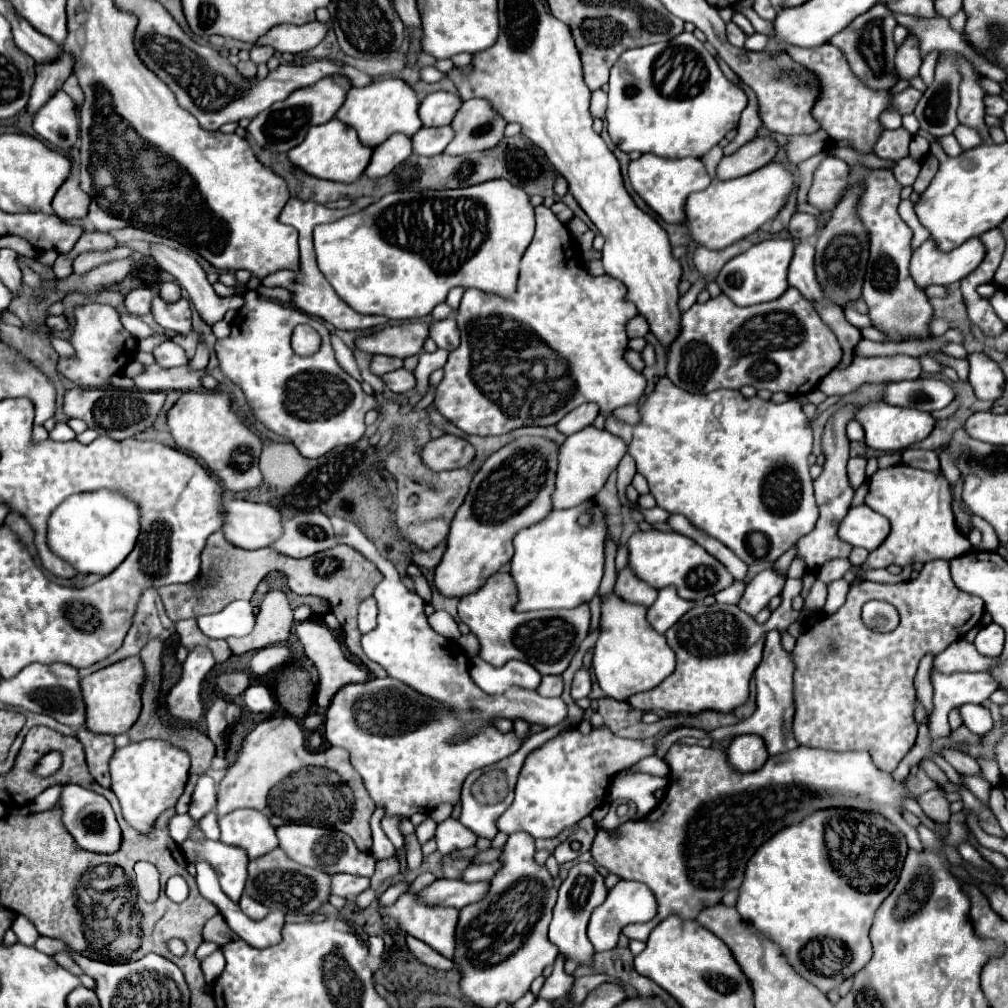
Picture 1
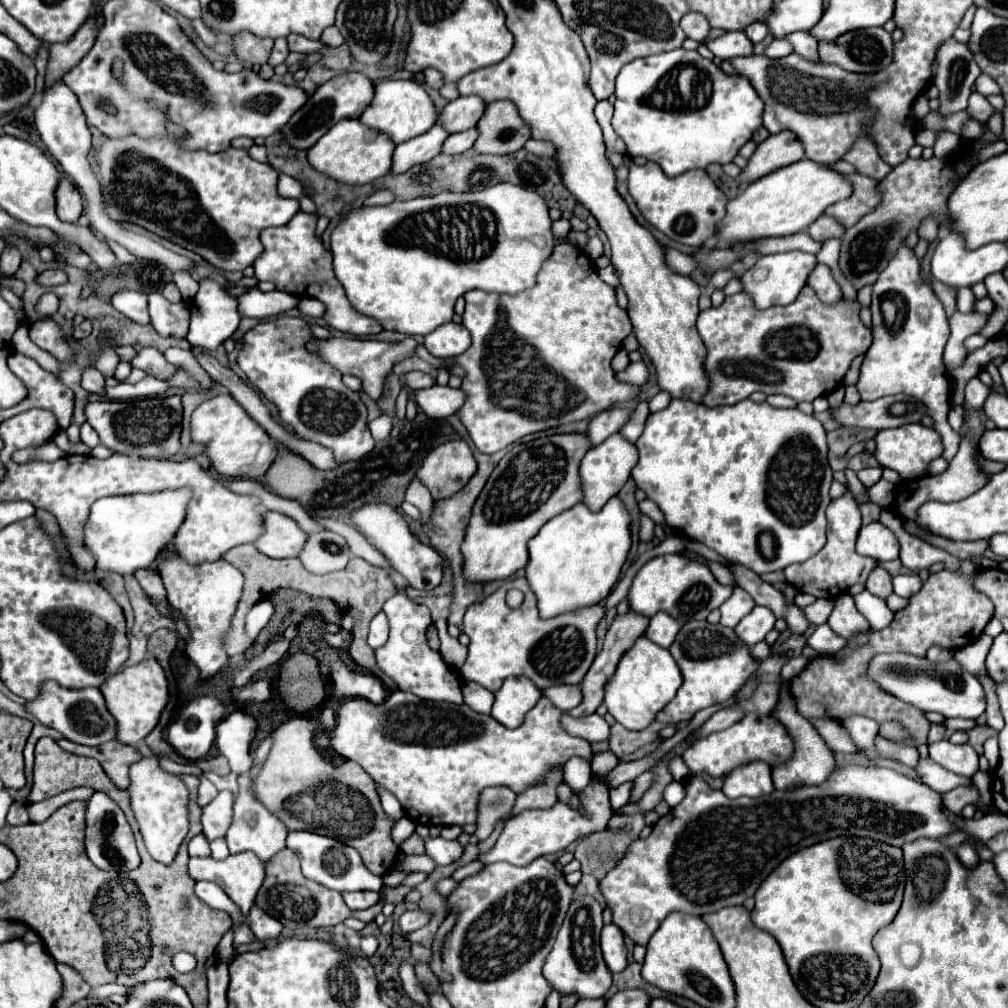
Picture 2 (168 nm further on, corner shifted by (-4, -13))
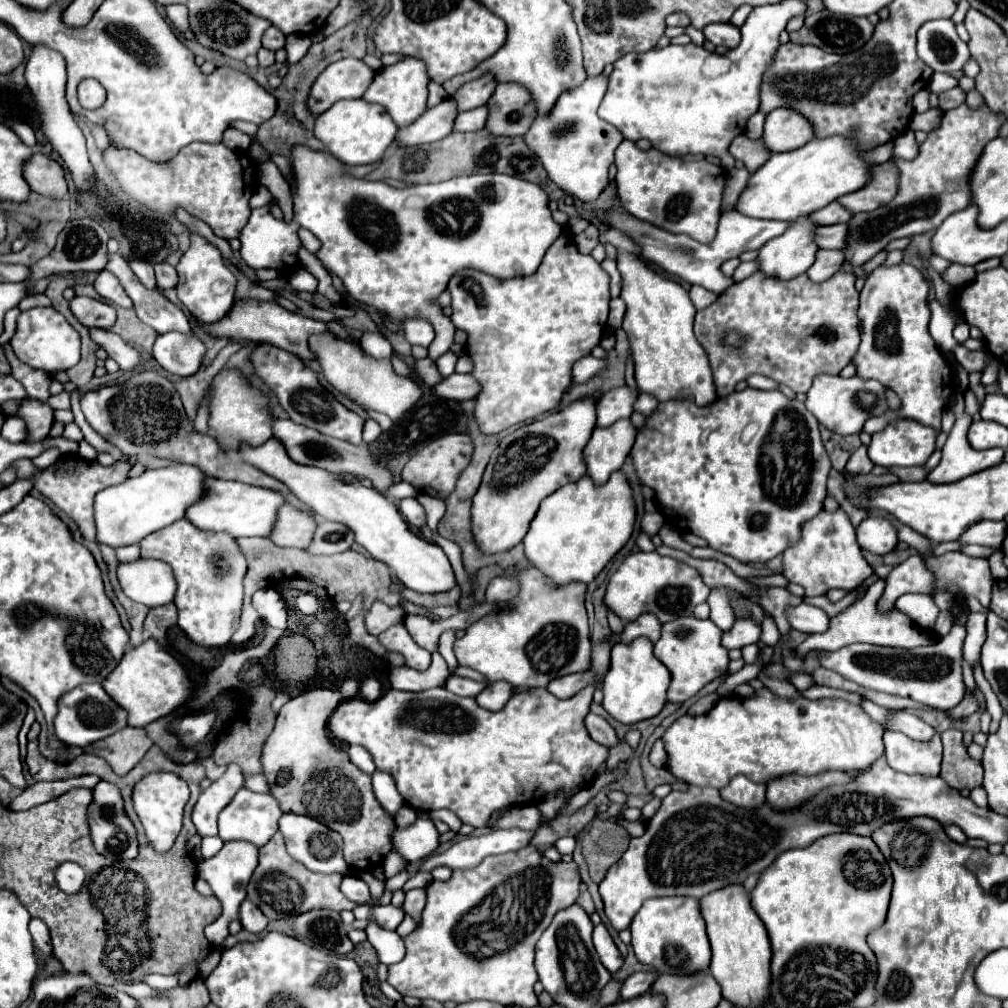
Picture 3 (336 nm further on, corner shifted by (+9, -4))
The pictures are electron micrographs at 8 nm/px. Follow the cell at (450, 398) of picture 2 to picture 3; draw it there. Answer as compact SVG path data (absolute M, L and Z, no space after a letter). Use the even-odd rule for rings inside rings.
M453 373L445 377L441 383L433 387L433 393L443 399L453 399L453 401L463 401L463 399L473 399L477 393L477 381L469 375L459 375Z

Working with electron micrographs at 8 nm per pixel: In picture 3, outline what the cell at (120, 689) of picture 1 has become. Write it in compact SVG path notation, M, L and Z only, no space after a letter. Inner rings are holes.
M147 639L137 649L125 651L117 667L101 683L107 695L127 711L129 727L145 727L149 721L175 711L193 693L193 683L179 661L175 661L165 649L161 649L153 639Z

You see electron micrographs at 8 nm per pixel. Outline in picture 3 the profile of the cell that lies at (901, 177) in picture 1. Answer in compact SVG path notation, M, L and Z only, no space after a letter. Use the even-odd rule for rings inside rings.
M959 105L957 109L943 113L941 127L927 135L927 139L919 145L919 155L915 159L905 161L893 157L893 165L899 171L897 195L891 203L871 213L855 213L851 217L851 221L847 223L849 231L843 249L845 263L849 263L851 267L861 267L881 249L885 249L893 239L937 229L937 225L941 225L945 217L965 209L971 201L967 177L977 157L981 155L981 149L987 145L987 141L997 137L997 131L1003 123L1005 117L989 113L987 105L979 107L977 111L969 109L967 105Z

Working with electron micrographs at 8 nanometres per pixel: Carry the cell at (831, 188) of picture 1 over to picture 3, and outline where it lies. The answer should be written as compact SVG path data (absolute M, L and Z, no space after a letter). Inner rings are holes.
M881 163L871 169L865 187L841 195L837 201L849 213L859 213L859 211L873 211L889 203L893 199L893 193L897 193L897 169L893 169L893 165L889 163Z

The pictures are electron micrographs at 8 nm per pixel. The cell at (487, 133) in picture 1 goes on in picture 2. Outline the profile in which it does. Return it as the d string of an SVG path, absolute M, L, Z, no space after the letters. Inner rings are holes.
M510 100L490 102L478 130L480 136L474 148L482 154L512 154L532 138L530 126L526 126Z

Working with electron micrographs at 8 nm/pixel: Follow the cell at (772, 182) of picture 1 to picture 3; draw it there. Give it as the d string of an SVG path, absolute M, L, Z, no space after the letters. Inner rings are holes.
M841 137L811 139L799 149L773 153L755 173L751 173L747 187L735 203L735 211L755 219L797 221L803 215L829 205L837 197L861 189L867 179L869 165L859 159L859 151L851 141Z

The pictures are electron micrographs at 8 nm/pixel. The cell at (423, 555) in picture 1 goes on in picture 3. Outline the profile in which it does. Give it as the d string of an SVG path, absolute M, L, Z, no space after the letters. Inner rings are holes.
M273 437L259 447L243 445L239 451L239 457L245 463L251 463L257 469L265 471L267 475L285 483L289 491L297 499L301 499L311 511L315 511L319 517L337 521L349 527L355 535L355 543L365 547L373 559L385 563L405 587L419 593L441 593L441 591L449 591L455 585L453 569L445 553L441 551L441 547L409 531L397 505L389 501L383 493L371 487L365 487L361 483L337 481L333 479L331 473L325 473L323 469L317 469L317 467L297 465L285 455L285 447Z

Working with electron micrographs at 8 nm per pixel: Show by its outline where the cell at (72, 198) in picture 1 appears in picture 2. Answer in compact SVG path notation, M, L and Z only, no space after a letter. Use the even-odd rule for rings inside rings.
M62 178L56 186L56 214L62 222L76 222L82 214L80 192L68 178Z

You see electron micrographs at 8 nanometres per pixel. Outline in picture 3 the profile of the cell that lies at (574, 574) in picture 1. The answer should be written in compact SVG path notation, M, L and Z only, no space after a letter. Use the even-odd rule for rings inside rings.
M621 471L613 473L609 481L599 487L593 485L589 477L581 477L541 501L541 507L523 539L525 557L557 587L575 581L591 583L609 559L627 543L633 533L633 523L633 493Z

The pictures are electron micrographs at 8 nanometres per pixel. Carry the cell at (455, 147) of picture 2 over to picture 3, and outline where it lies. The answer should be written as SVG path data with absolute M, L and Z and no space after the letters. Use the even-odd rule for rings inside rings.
M477 107L465 113L459 113L453 123L453 133L465 133L465 131L479 131L485 125L485 107Z

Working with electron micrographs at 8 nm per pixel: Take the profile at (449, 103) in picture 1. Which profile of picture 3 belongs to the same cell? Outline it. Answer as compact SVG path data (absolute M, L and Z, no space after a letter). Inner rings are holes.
M485 75L485 77L479 77L475 81L469 81L469 83L461 85L451 95L451 99L457 105L457 111L469 111L469 109L475 109L475 107L485 105L485 101L491 97L493 89L495 89L493 77L491 75L489 77Z

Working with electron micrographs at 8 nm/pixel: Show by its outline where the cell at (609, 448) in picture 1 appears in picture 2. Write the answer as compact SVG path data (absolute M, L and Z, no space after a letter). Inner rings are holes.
M674 398L666 410L648 416L646 430L636 446L624 436L614 434L586 452L580 464L584 504L598 512L620 492L630 478L630 472L638 488L642 488L664 512L666 524L672 530L706 544L724 558L738 562L756 574L784 570L790 564L804 562L826 544L828 490L834 480L828 466L826 430L820 420L798 408L774 408L768 402L756 404L752 400L708 408L704 404ZM786 448L788 452L784 452ZM766 534L770 534L772 544L766 544Z

